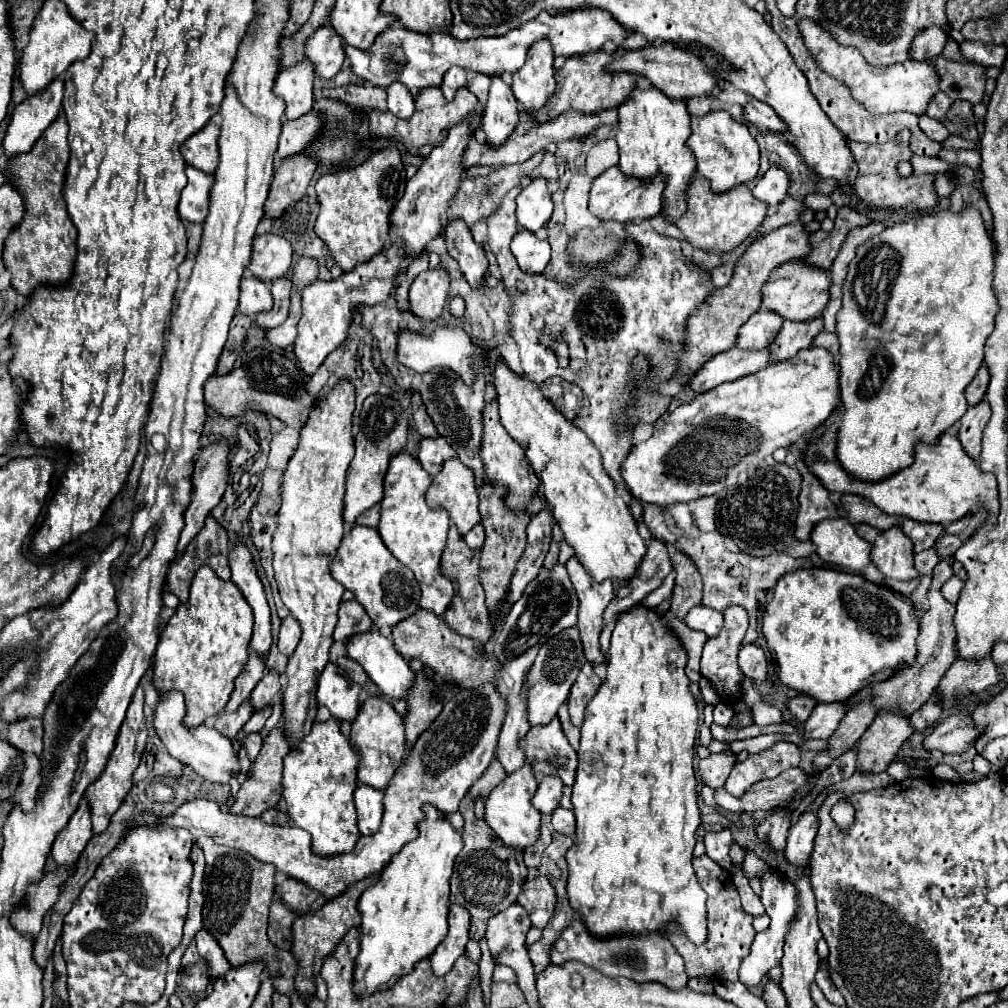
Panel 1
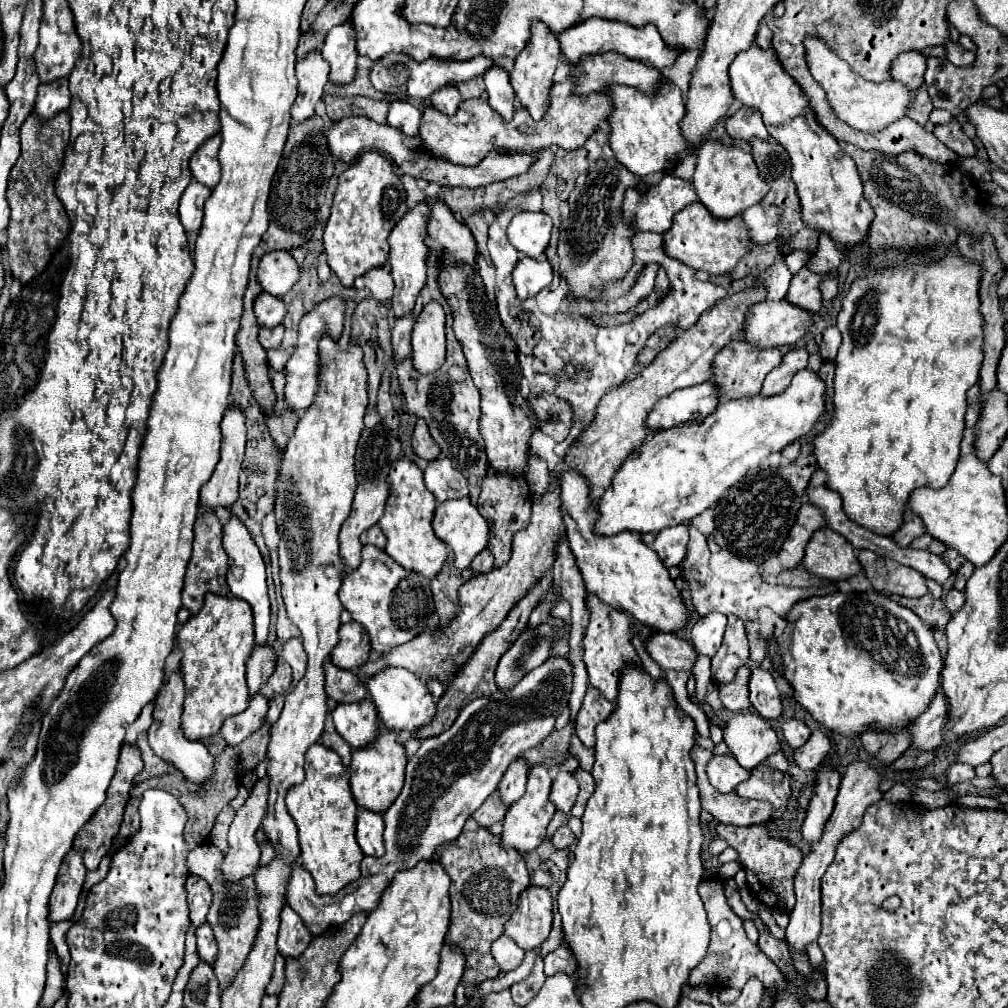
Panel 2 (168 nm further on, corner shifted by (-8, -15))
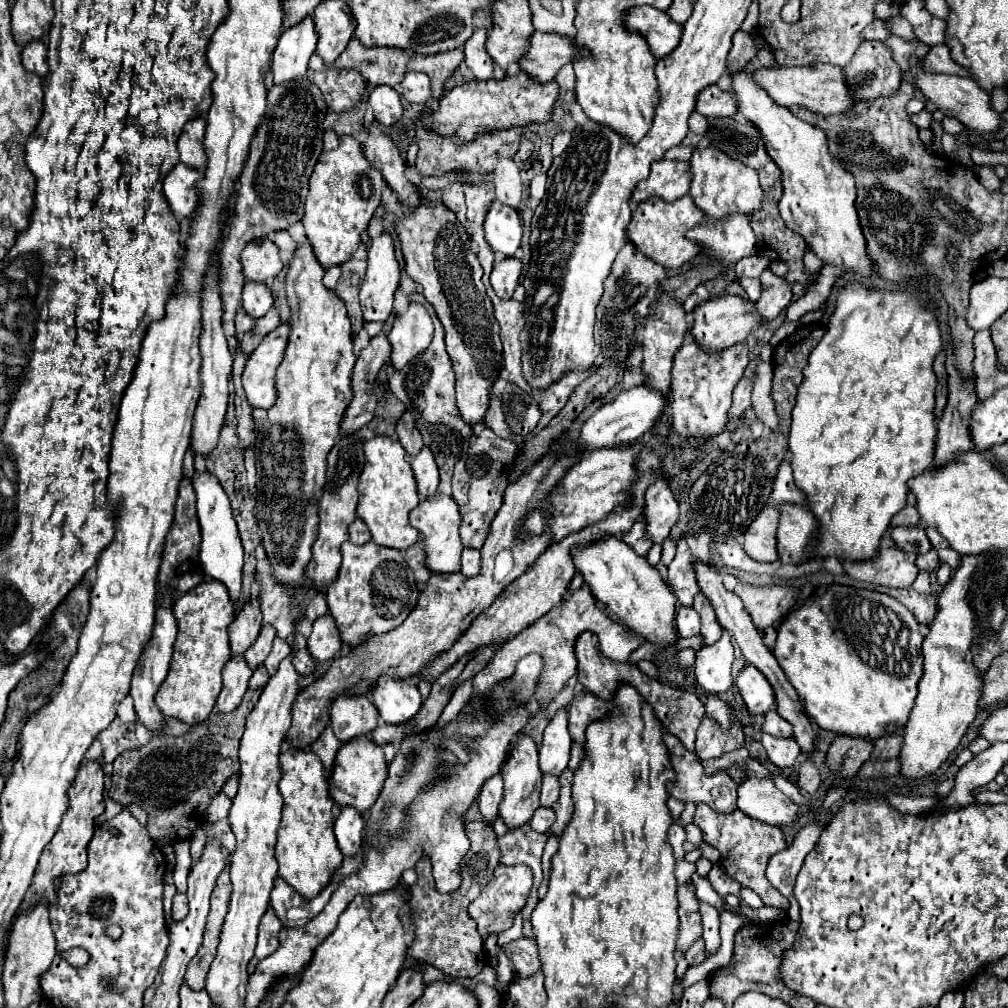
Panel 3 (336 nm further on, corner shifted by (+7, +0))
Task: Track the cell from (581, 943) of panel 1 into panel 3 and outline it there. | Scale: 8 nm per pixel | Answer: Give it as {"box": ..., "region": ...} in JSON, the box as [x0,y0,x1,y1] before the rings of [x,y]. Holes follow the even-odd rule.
{"box":[502,939,540,977],"region":[[[518,939],[502,947],[502,951],[512,961],[516,977],[530,977],[540,969],[538,953],[536,953],[536,941],[534,939]]]}

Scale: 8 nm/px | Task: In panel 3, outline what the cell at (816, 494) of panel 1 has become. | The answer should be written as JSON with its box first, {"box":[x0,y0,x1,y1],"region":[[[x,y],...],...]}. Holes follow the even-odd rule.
{"box":[742,507,778,563],"region":[[[764,507],[758,517],[746,529],[746,541],[742,543],[748,557],[762,563],[776,561],[776,521],[778,513],[774,507]]]}

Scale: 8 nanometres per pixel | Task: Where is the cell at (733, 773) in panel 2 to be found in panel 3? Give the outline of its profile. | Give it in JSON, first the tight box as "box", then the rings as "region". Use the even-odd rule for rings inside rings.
{"box":[696,715,744,759],"region":[[[706,715],[702,719],[696,735],[696,753],[700,759],[714,759],[738,747],[744,747],[744,733],[738,719],[734,719],[726,731],[712,717]]]}

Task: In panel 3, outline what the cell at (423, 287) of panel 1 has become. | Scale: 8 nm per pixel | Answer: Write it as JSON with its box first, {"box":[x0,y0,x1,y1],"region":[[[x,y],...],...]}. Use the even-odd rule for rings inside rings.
{"box":[388,303,432,369],"region":[[[410,303],[406,313],[396,315],[394,327],[388,333],[388,341],[392,345],[392,367],[402,369],[412,357],[424,353],[432,341],[432,329],[430,315],[420,303]]]}

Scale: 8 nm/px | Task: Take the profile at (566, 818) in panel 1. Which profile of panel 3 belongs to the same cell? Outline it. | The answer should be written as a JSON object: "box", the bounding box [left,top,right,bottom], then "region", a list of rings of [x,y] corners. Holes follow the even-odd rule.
{"box":[530,807,556,833],"region":[[[538,807],[538,809],[534,811],[532,819],[530,819],[530,827],[532,827],[534,831],[538,831],[538,833],[546,833],[546,831],[552,827],[554,819],[556,819],[556,815],[554,815],[552,809]]]}

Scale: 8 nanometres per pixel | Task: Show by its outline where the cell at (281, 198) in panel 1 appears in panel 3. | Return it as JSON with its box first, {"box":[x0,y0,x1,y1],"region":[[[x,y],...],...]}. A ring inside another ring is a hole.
{"box":[220,77,326,449],"region":[[[306,77],[284,81],[280,85],[272,85],[266,97],[266,113],[262,123],[256,129],[256,135],[250,143],[250,153],[244,163],[240,175],[240,189],[236,193],[234,213],[228,225],[228,237],[224,237],[220,249],[220,291],[222,291],[222,305],[224,317],[222,327],[234,357],[232,365],[232,383],[234,383],[234,405],[236,405],[236,419],[238,419],[238,441],[240,449],[252,449],[254,445],[254,419],[252,407],[244,401],[244,389],[240,385],[240,373],[244,369],[244,355],[240,353],[236,331],[234,331],[234,315],[238,309],[240,293],[246,283],[240,265],[240,253],[248,241],[268,237],[274,231],[286,229],[302,219],[304,215],[304,201],[308,195],[308,177],[322,153],[322,135],[324,135],[324,117],[326,117],[326,103],[320,89],[310,83]]]}

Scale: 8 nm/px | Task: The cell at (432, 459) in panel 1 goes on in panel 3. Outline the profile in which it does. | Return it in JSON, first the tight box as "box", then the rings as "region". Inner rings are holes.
{"box":[412,447,438,499],"region":[[[424,447],[412,461],[412,471],[414,471],[414,479],[416,479],[416,489],[418,489],[418,497],[426,499],[432,497],[436,493],[438,487],[438,467],[434,461],[434,455],[428,447]]]}

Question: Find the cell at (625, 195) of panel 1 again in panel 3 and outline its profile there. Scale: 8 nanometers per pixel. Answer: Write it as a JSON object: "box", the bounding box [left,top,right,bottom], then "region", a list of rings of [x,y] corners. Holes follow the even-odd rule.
{"box":[632,161,690,203],"region":[[[654,161],[650,167],[650,177],[640,181],[632,193],[632,201],[640,203],[648,197],[660,197],[664,201],[676,201],[684,197],[690,189],[690,163],[688,161]]]}

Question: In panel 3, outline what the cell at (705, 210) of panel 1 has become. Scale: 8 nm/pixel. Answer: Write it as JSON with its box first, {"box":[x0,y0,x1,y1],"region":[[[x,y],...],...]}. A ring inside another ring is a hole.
{"box":[626,195,704,269],"region":[[[684,195],[684,197],[676,199],[674,203],[660,201],[660,197],[650,197],[648,201],[642,201],[636,205],[636,209],[632,213],[632,221],[626,227],[628,241],[644,257],[648,257],[656,263],[662,263],[666,269],[680,269],[682,265],[690,263],[696,257],[696,253],[700,253],[700,249],[696,249],[696,245],[692,245],[692,241],[688,241],[684,237],[684,233],[692,225],[702,223],[702,219],[704,219],[704,213],[700,213],[696,209],[690,195]]]}

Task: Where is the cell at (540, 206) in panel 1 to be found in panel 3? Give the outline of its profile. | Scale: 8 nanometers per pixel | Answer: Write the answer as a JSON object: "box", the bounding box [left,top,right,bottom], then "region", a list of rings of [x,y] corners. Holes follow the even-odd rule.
{"box":[484,199,522,257],"region":[[[494,199],[486,213],[484,231],[486,231],[486,241],[494,253],[502,253],[504,257],[514,257],[516,249],[520,247],[522,219],[516,209]]]}

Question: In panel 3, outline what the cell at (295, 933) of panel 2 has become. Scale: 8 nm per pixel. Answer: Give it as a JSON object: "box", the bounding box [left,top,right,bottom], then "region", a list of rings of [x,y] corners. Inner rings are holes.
{"box":[254,909,282,959],"region":[[[268,909],[258,925],[258,945],[254,951],[256,959],[264,959],[268,957],[272,951],[278,949],[278,933],[280,933],[282,925],[280,921],[276,921],[276,915],[272,913],[272,909]]]}

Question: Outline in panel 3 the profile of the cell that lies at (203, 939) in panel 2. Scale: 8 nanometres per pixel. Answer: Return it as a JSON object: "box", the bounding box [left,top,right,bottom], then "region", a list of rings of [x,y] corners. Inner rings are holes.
{"box":[172,893,188,921],"region":[[[176,893],[174,895],[174,905],[172,905],[172,917],[180,921],[180,919],[184,919],[184,915],[188,915],[186,893]]]}

